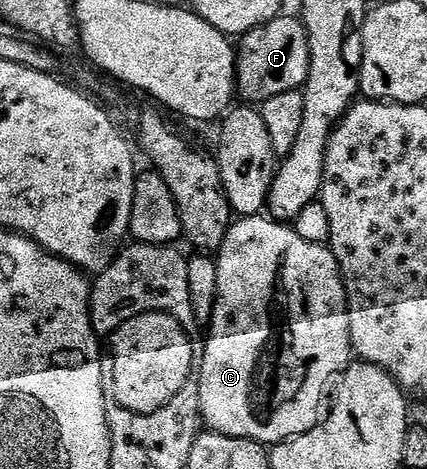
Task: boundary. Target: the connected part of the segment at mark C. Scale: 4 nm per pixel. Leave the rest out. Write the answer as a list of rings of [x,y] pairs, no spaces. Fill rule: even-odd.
[[[265,214],[248,215],[233,220],[216,252],[218,264],[218,292],[216,293],[216,309],[212,313],[208,330],[210,336],[206,339],[206,348],[201,348],[200,366],[196,371],[200,409],[203,424],[209,430],[219,431],[222,435],[237,439],[251,439],[263,445],[277,445],[294,439],[297,435],[308,433],[320,422],[318,410],[322,407],[322,394],[330,383],[330,378],[341,376],[352,362],[352,348],[350,345],[350,310],[346,308],[346,284],[342,277],[342,270],[334,252],[329,246],[321,243],[309,243],[296,233],[293,226],[279,221]]]

